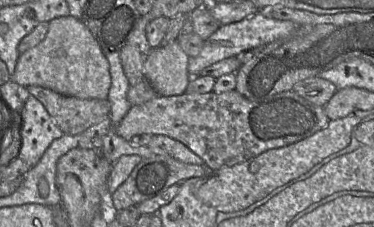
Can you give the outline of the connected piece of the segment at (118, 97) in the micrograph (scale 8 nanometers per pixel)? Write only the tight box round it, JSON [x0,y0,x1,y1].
[105,52,132,131]

